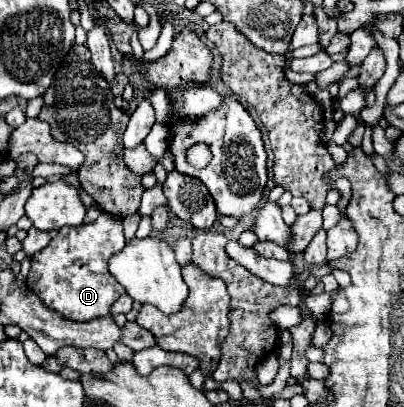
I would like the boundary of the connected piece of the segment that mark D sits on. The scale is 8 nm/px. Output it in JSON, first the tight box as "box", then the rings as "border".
{"box":[26,212,126,322],"border":[[[102,212],[92,224],[66,226],[58,230],[56,238],[52,238],[44,250],[32,256],[26,284],[42,298],[46,306],[60,312],[68,320],[86,322],[90,318],[102,318],[110,312],[116,298],[126,292],[124,286],[118,284],[118,280],[114,280],[108,272],[108,258],[122,250],[124,244],[126,238],[122,232],[122,220],[106,212]]]}

